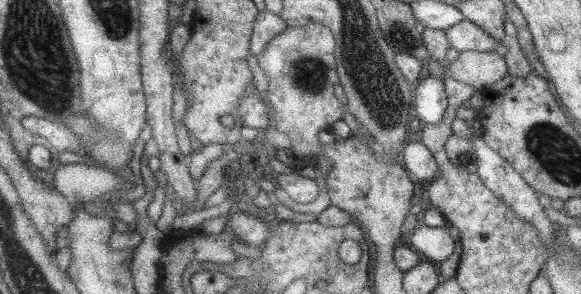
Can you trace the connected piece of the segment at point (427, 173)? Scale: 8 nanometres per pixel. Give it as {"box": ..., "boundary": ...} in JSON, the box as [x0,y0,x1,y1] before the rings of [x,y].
{"box":[402,142,439,181],"boundary":[[[405,142],[402,161],[404,161],[403,168],[410,171],[409,173],[414,175],[416,179],[431,181],[439,170],[428,148],[420,142]]]}

